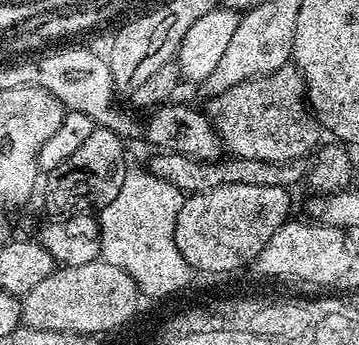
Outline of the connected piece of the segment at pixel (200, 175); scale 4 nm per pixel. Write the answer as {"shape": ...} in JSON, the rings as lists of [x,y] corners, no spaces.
{"shape":[[[157,153],[147,164],[150,175],[159,177],[171,185],[175,185],[186,196],[197,195],[200,191],[215,189],[219,185],[234,183],[235,185],[275,185],[293,189],[296,183],[304,184],[307,179],[307,163],[305,159],[291,161],[259,161],[258,159],[238,159],[227,157],[216,163],[201,163],[186,155],[176,153]]]}

